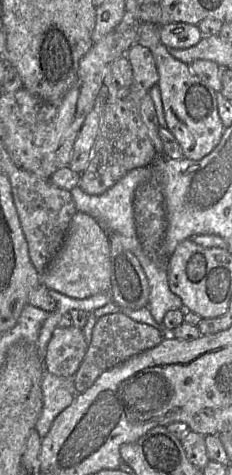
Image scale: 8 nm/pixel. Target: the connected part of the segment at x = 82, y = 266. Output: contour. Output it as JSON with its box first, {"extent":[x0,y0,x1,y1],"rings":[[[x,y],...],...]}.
{"extent":[41,212,111,299],"rings":[[[77,212],[71,220],[63,246],[41,275],[41,280],[47,288],[75,299],[110,292],[111,257],[107,231],[90,215]]]}

